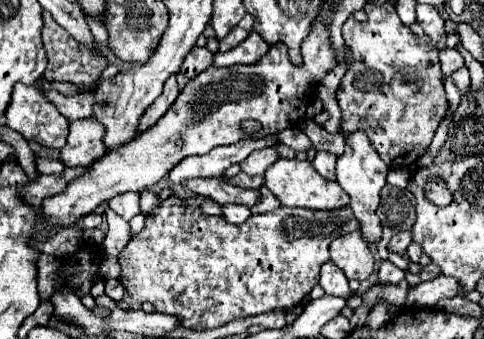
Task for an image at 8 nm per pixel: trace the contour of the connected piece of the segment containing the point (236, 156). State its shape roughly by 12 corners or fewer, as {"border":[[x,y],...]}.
{"border":[[275,138],[241,140],[183,158],[171,172],[173,184],[221,176],[253,150],[275,146]]}

